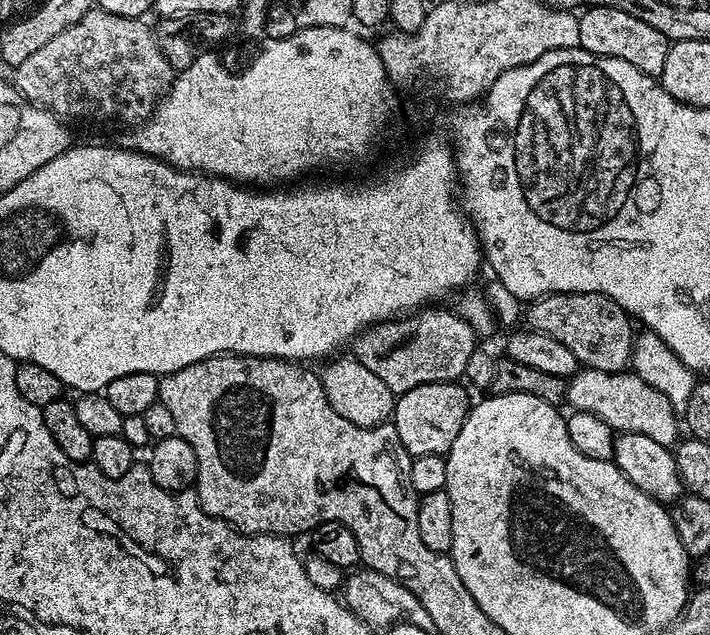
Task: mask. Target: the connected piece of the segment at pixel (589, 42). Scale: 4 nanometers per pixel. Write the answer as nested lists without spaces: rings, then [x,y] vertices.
[[[588,6],[579,13],[579,18],[578,34],[581,48],[585,48],[587,52],[595,56],[622,58],[622,62],[630,62],[630,66],[642,70],[647,76],[653,78],[658,78],[662,74],[662,66],[666,66],[666,54],[670,41],[662,34],[658,34],[654,26],[633,18],[623,10],[613,8]]]

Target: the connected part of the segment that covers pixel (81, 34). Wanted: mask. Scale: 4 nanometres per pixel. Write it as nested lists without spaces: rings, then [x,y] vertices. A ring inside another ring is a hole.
[[[94,7],[14,68],[16,88],[32,104],[47,108],[65,122],[113,120],[116,124],[139,125],[171,93],[174,79],[155,31],[144,22]]]

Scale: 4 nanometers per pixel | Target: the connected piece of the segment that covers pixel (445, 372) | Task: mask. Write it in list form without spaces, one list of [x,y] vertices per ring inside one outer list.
[[[425,306],[409,315],[395,320],[384,320],[381,324],[373,324],[365,328],[350,345],[351,355],[362,366],[366,366],[372,373],[378,374],[386,386],[394,393],[414,390],[414,386],[427,384],[451,384],[461,379],[460,375],[468,368],[472,355],[476,352],[478,337],[475,330],[466,323],[455,311],[447,312],[444,306]]]

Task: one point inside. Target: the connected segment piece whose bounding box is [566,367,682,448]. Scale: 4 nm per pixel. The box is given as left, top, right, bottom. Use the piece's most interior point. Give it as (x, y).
(621, 399)

